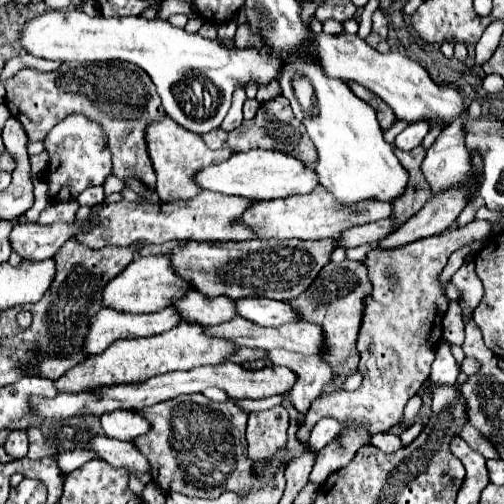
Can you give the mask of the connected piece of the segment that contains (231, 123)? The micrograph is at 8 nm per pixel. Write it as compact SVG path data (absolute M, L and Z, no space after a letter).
M237 89L237 93L233 95L233 105L227 113L227 117L223 120L221 128L225 131L231 131L239 127L243 121L242 108L245 103L245 89Z

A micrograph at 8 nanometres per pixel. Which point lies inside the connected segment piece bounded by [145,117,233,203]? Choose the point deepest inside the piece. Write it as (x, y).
(176, 153)

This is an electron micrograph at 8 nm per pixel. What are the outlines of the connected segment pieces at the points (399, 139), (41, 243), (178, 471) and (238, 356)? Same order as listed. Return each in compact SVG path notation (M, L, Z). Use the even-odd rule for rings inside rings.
M411 123L407 129L403 129L397 137L395 137L395 141L393 141L393 145L397 147L397 149L401 149L401 151L411 151L411 149L415 149L417 145L421 145L421 141L423 141L423 137L429 133L429 123Z
M15 223L9 235L11 249L29 261L43 261L51 259L65 241L73 237L73 223L53 223L53 225L39 225L39 223Z
M195 393L189 397L175 397L161 405L151 405L139 413L147 417L151 431L133 443L153 465L153 473L157 473L153 481L157 481L161 489L185 493L189 497L217 499L223 491L247 495L265 485L267 479L257 477L253 461L247 455L245 423L249 413L241 409L239 415L239 407L233 399L213 403L205 395Z
M237 349L229 359L225 361L233 361L233 363L245 363L245 361L253 361L253 359L263 359L265 357L265 351L263 349Z

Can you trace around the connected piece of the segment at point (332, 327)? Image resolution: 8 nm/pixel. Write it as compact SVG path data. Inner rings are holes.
M341 261L327 263L317 279L309 285L305 293L287 303L299 313L299 321L315 323L323 327L323 345L321 359L331 365L335 375L349 375L357 369L357 327L361 325L361 309L365 307L365 293L369 293L369 277L365 273L365 265L361 261Z

